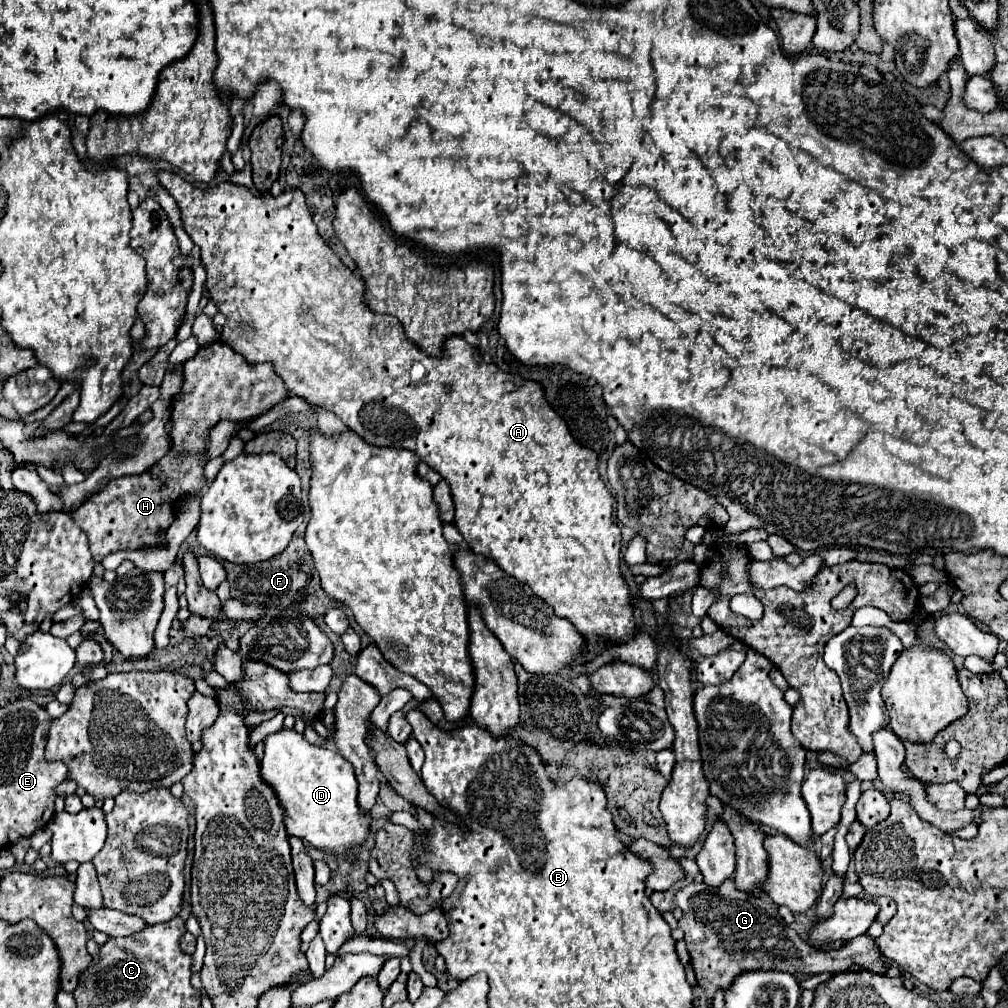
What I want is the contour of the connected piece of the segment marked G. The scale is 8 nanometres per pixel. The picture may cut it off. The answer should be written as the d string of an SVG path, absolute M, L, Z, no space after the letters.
M733 878L725 880L717 892L703 882L691 882L675 894L675 906L683 910L679 928L685 932L685 944L691 954L691 966L697 976L697 984L713 998L717 988L729 988L737 976L749 970L781 970L781 972L845 972L851 964L863 964L865 970L883 974L885 962L879 960L879 950L873 938L863 934L827 952L815 950L795 934L785 934L787 924L777 912L777 906L767 894L749 894L737 890Z

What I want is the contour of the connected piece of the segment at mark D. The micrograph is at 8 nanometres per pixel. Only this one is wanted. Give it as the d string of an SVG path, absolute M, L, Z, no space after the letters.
M283 728L265 738L265 756L261 760L261 776L275 790L279 802L285 808L285 828L289 836L297 836L309 842L313 848L331 852L335 856L343 856L353 860L361 846L367 842L371 832L371 812L365 812L357 804L357 778L353 774L353 766L335 750L309 744L303 734L295 730Z

